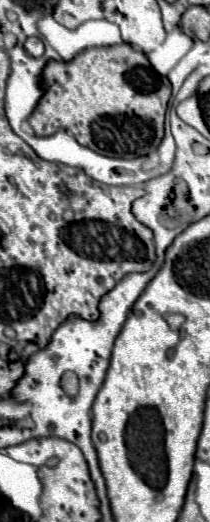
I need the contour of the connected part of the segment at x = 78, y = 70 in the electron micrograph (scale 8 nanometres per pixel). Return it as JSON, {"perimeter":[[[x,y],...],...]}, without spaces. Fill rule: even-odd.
{"perimeter":[[[117,44],[107,48],[87,48],[69,62],[47,62],[41,72],[43,96],[29,116],[29,124],[35,136],[45,136],[45,128],[65,128],[75,140],[103,156],[113,158],[137,158],[153,152],[163,138],[163,120],[167,102],[171,96],[171,84],[159,76],[143,52],[133,50],[129,44]]]}

